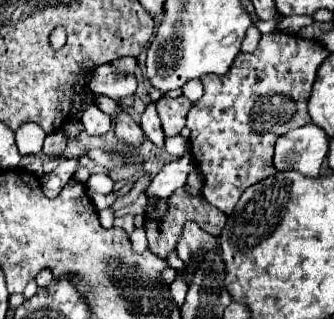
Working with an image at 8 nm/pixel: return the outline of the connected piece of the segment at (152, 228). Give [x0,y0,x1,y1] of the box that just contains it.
[146,189,226,255]

